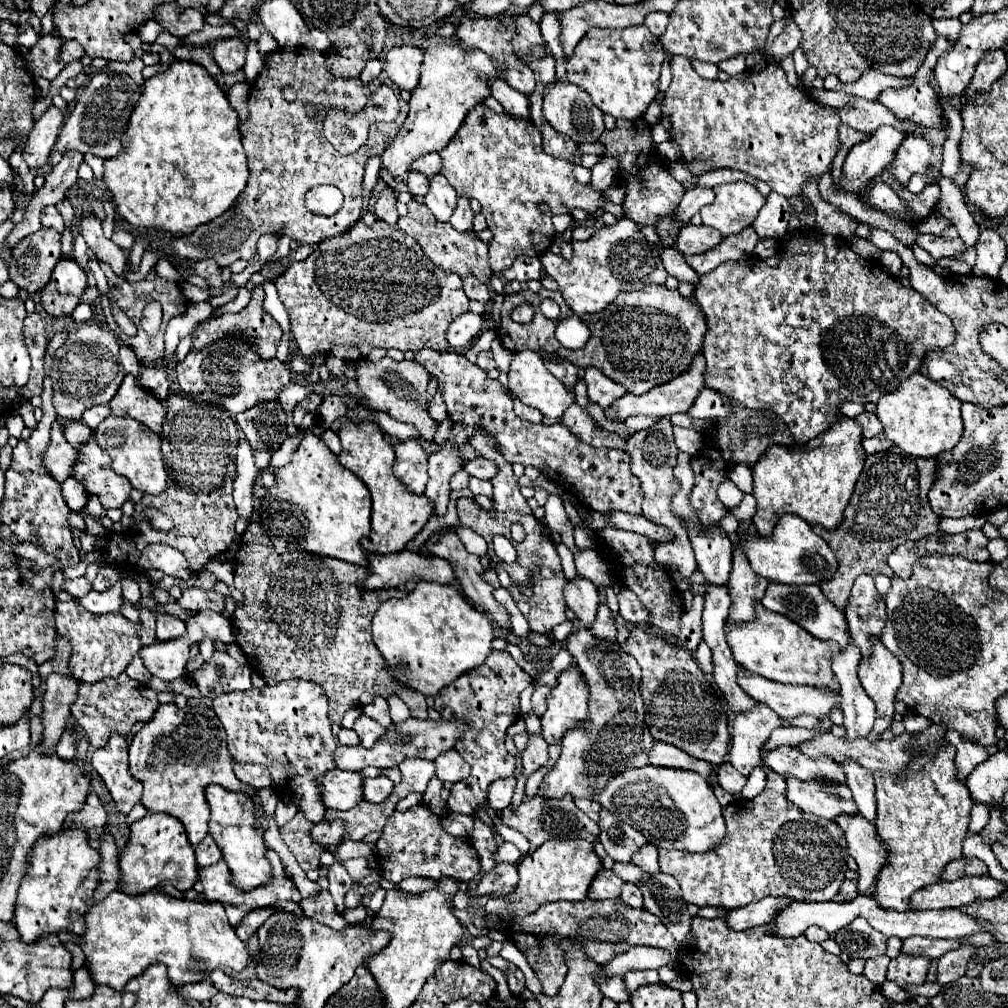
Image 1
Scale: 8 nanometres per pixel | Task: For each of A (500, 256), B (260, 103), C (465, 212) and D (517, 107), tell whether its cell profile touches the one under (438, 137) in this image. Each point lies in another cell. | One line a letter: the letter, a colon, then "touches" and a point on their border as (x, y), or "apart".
A: touches (460, 125)
B: touches (400, 127)
C: apart
D: touches (488, 83)

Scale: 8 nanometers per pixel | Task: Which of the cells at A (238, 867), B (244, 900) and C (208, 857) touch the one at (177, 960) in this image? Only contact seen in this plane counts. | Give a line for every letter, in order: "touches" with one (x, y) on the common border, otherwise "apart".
A: apart
B: touches (224, 910)
C: apart

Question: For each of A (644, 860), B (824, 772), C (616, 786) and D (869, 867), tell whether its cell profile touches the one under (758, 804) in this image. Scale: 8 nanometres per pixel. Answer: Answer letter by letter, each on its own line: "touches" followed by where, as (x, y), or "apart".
A: touches (657, 860)
B: touches (778, 773)
C: touches (704, 851)
D: touches (843, 837)

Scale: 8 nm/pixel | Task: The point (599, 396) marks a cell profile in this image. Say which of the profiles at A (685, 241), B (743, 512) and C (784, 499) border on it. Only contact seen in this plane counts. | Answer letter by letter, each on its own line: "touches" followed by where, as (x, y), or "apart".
A: apart
B: apart
C: apart

